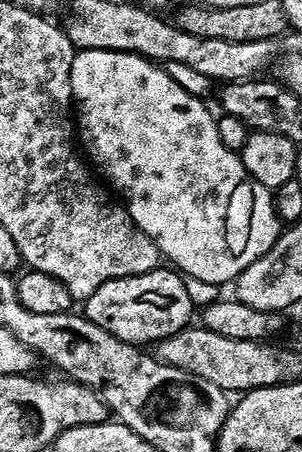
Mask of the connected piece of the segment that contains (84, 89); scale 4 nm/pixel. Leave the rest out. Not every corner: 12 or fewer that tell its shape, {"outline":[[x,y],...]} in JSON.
{"outline":[[79,49],[82,148],[173,269],[229,283],[273,189],[159,63]]}

